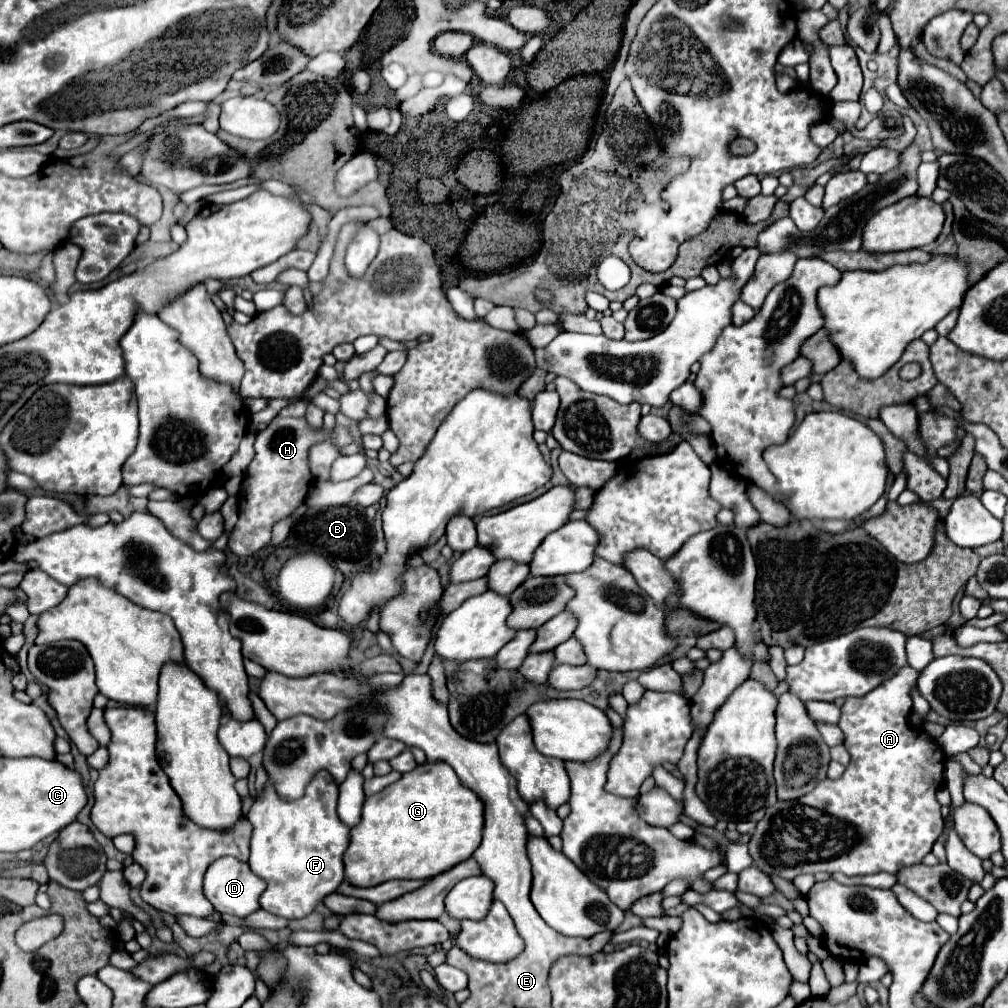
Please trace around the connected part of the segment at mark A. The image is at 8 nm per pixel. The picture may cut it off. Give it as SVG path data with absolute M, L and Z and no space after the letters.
M903 666L895 676L879 684L863 698L847 698L841 710L839 728L845 734L845 748L851 754L851 764L837 780L817 784L817 788L797 800L777 802L769 806L763 820L751 834L749 854L753 864L767 876L793 880L799 874L843 872L847 876L863 876L889 872L919 864L943 832L941 806L935 800L937 788L943 784L943 752L925 732L917 732L907 724L907 714L913 708L911 688L917 684L917 670Z

